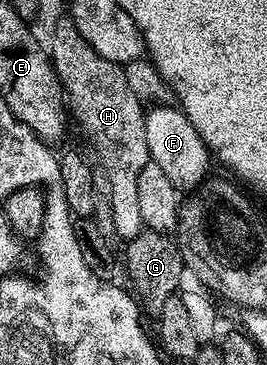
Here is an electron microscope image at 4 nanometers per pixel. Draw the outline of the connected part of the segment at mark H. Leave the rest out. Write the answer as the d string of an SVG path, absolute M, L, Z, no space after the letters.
M64 19L53 29L53 38L47 41L47 52L53 62L53 70L57 73L57 79L63 86L64 96L67 98L68 108L77 115L77 121L81 124L81 129L83 132L89 136L89 141L93 144L93 149L97 152L97 161L101 164L101 169L105 172L105 181L109 184L109 194L107 194L107 200L109 206L111 207L111 219L113 220L113 233L116 236L122 237L122 242L128 243L132 237L137 237L145 229L145 224L143 223L143 214L139 211L139 171L143 171L143 167L149 162L149 148L147 147L147 131L145 130L145 115L146 110L143 106L143 101L140 97L137 97L135 91L131 91L131 87L128 86L127 77L124 74L122 66L111 63L111 59L103 59L103 55L99 55L99 51L95 51L91 46L89 46L89 38L86 34L81 33L75 27L75 23L72 19Z

